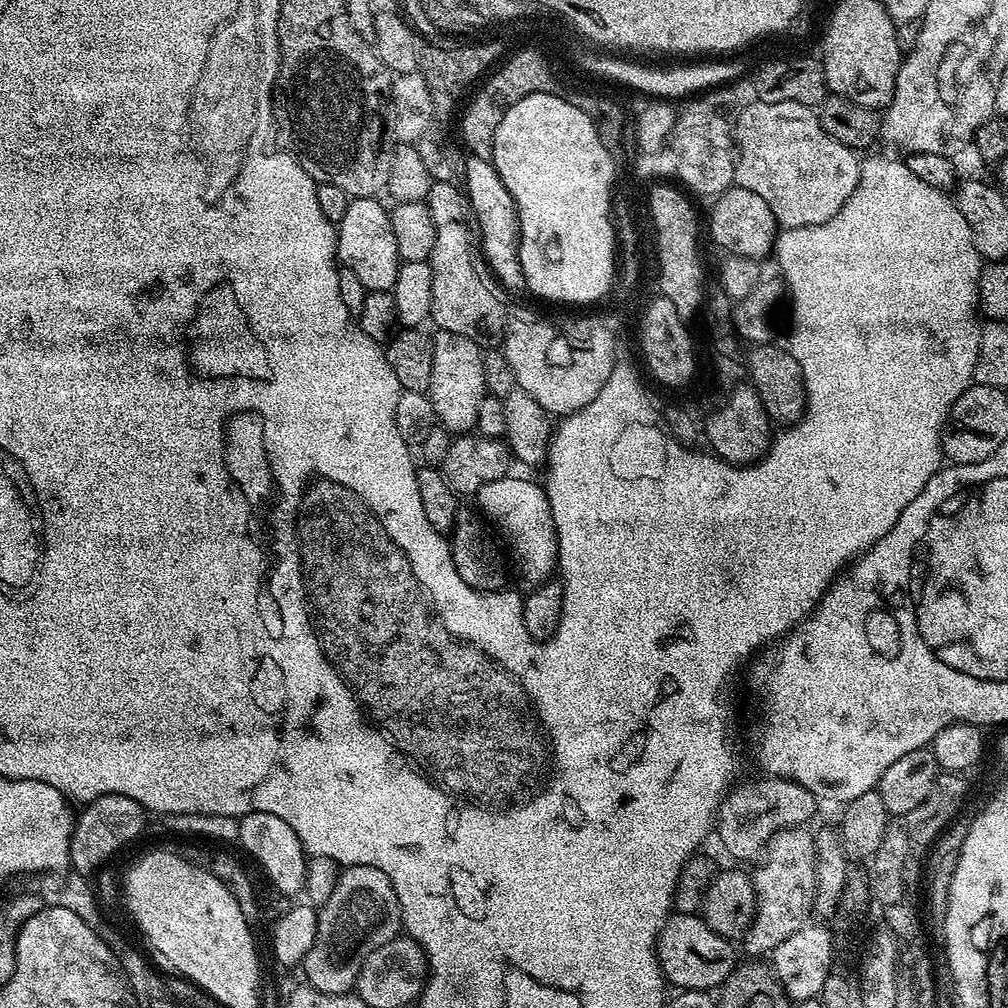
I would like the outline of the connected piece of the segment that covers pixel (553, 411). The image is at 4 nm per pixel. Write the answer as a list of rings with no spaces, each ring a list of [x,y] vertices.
[[[520,316],[517,320],[516,317],[509,319],[504,329],[502,351],[506,362],[510,362],[510,370],[514,370],[517,388],[530,394],[553,417],[563,418],[594,402],[598,390],[606,386],[610,370],[618,363],[616,340],[612,336],[615,335],[611,329],[589,323],[584,317],[576,320],[547,320],[544,316]]]

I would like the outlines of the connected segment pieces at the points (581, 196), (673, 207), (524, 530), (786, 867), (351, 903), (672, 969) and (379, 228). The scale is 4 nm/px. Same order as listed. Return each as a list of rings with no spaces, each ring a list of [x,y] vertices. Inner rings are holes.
[[[532,96],[514,102],[502,114],[502,122],[492,135],[492,158],[490,163],[496,167],[496,173],[502,178],[506,190],[514,198],[518,218],[520,219],[520,268],[524,271],[524,283],[527,291],[541,296],[544,300],[557,300],[560,304],[577,304],[584,306],[592,296],[600,296],[604,288],[608,288],[608,276],[612,276],[612,232],[608,232],[608,216],[604,216],[604,200],[608,200],[608,176],[612,176],[612,166],[608,164],[611,152],[600,150],[602,140],[597,140],[598,130],[592,117],[580,107],[579,103],[570,100],[567,103],[557,102],[552,96]],[[548,244],[556,248],[552,252],[552,260],[548,260]]]
[[[660,182],[657,188],[652,188],[646,192],[646,198],[652,201],[652,211],[656,215],[656,225],[660,229],[661,256],[663,256],[664,268],[664,288],[668,295],[676,300],[677,304],[685,306],[687,309],[695,307],[700,295],[700,271],[705,265],[700,260],[700,228],[696,225],[696,208],[679,192],[676,188],[671,188],[671,183]]]
[[[509,474],[494,482],[486,482],[486,486],[482,486],[474,493],[474,500],[476,500],[477,505],[475,504],[475,507],[478,509],[479,515],[506,541],[511,563],[514,565],[515,571],[516,568],[520,571],[521,578],[528,583],[528,586],[544,583],[557,571],[556,518],[550,510],[548,495],[537,481],[535,484],[532,480],[523,480],[520,476]]]
[[[804,826],[778,830],[759,861],[760,869],[751,873],[752,885],[756,891],[756,913],[746,937],[749,957],[760,958],[771,954],[778,942],[786,942],[786,938],[809,923],[813,915],[815,842],[813,833],[807,832],[808,830]]]
[[[347,865],[337,875],[330,898],[319,905],[316,917],[318,934],[314,934],[314,946],[310,946],[306,954],[302,971],[308,979],[305,980],[307,987],[339,996],[355,989],[362,962],[366,962],[368,955],[378,950],[378,946],[393,939],[394,933],[401,927],[398,898],[390,878],[374,866]]]
[[[690,913],[673,914],[668,917],[664,928],[660,931],[660,940],[656,943],[656,955],[660,958],[660,968],[664,972],[665,981],[669,985],[677,984],[677,989],[702,988],[705,990],[719,989],[724,980],[736,969],[738,957],[736,957],[737,945],[727,940],[722,934],[718,934],[707,922],[703,915]]]
[[[356,198],[349,203],[346,218],[336,228],[336,254],[343,267],[354,270],[354,275],[362,281],[362,286],[370,292],[391,292],[398,278],[402,263],[398,254],[398,245],[394,243],[394,230],[390,230],[389,209],[383,208],[376,198]]]

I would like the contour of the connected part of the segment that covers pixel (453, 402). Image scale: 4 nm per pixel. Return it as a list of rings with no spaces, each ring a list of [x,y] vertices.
[[[437,331],[435,335],[431,337],[434,366],[430,370],[430,386],[426,393],[428,401],[432,403],[437,421],[441,425],[445,424],[452,431],[452,434],[471,433],[476,427],[478,405],[486,395],[484,387],[484,352],[480,345],[470,342],[470,338],[462,338],[462,334]]]

